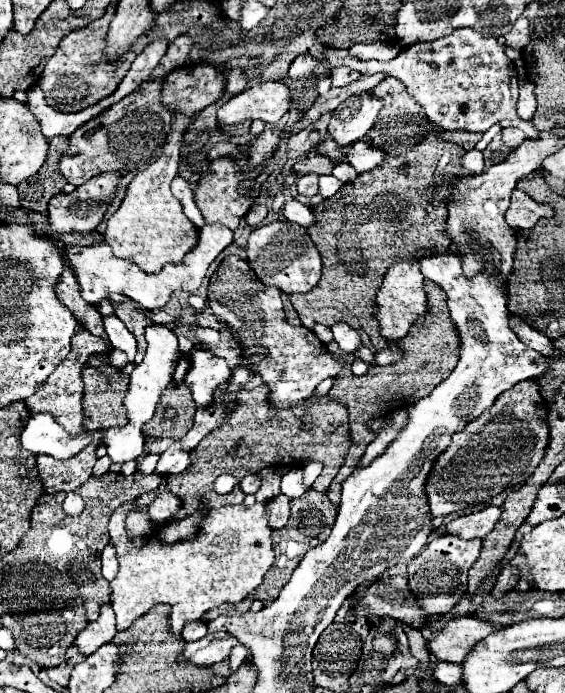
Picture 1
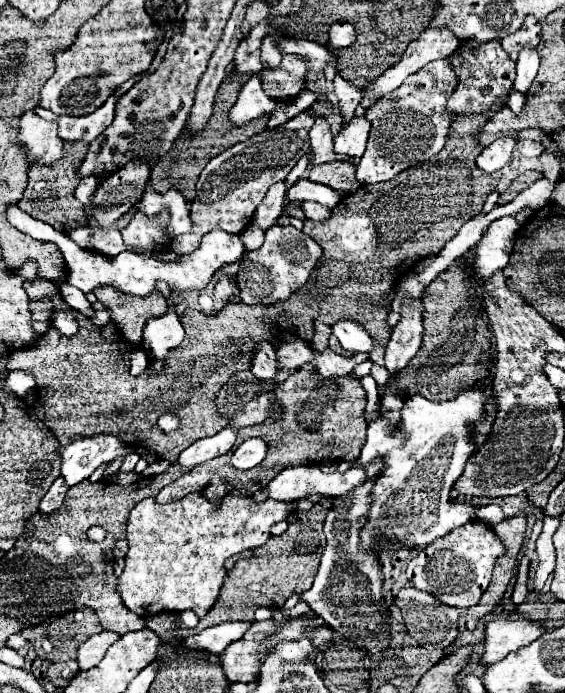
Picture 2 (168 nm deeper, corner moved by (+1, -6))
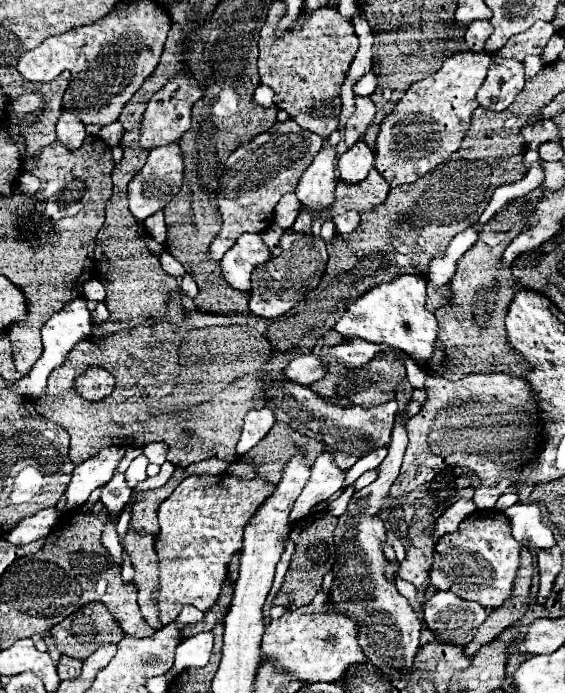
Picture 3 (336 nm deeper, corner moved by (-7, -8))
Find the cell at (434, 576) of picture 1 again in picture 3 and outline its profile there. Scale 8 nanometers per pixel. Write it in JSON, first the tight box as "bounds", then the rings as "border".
{"bounds":[432,510,520,608],"border":[[[476,510],[460,530],[446,534],[432,550],[432,586],[452,592],[460,598],[484,602],[488,608],[500,608],[514,594],[514,578],[520,568],[520,542],[510,534],[510,522],[504,512]]]}

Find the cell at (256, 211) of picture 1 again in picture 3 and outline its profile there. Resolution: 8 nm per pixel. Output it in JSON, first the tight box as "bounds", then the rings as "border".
{"bounds":[274,194,302,230],"border":[[[284,194],[284,198],[276,204],[276,214],[274,214],[274,222],[278,226],[284,226],[286,230],[294,224],[298,212],[300,212],[302,204],[296,198],[296,194]]]}

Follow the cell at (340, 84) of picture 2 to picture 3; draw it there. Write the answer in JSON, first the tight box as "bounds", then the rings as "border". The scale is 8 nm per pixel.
{"bounds":[344,96,376,148],"border":[[[370,96],[356,98],[356,112],[344,128],[344,142],[348,148],[352,148],[358,140],[364,140],[364,134],[366,134],[368,126],[372,124],[374,114],[376,114],[376,106],[370,100]]]}

